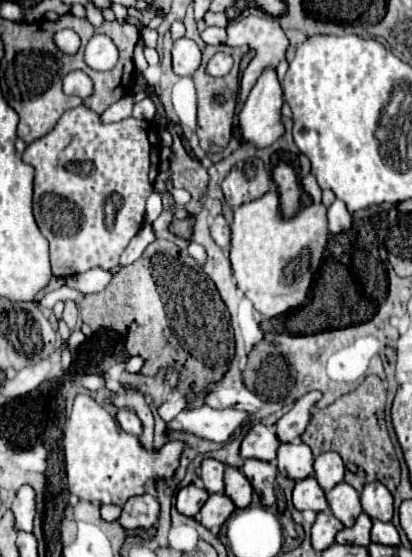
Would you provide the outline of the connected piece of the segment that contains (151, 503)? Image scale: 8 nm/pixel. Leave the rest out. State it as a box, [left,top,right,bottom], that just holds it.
[118,493,160,531]

